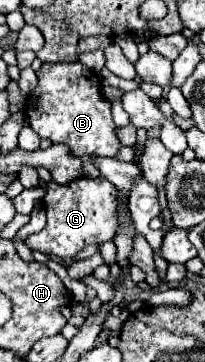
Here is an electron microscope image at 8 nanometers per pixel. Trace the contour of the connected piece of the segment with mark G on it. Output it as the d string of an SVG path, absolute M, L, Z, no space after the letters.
M103 176L77 178L69 184L51 182L43 198L47 210L47 226L33 236L25 238L31 250L51 254L55 258L73 258L89 244L103 244L113 240L117 230L117 190Z

